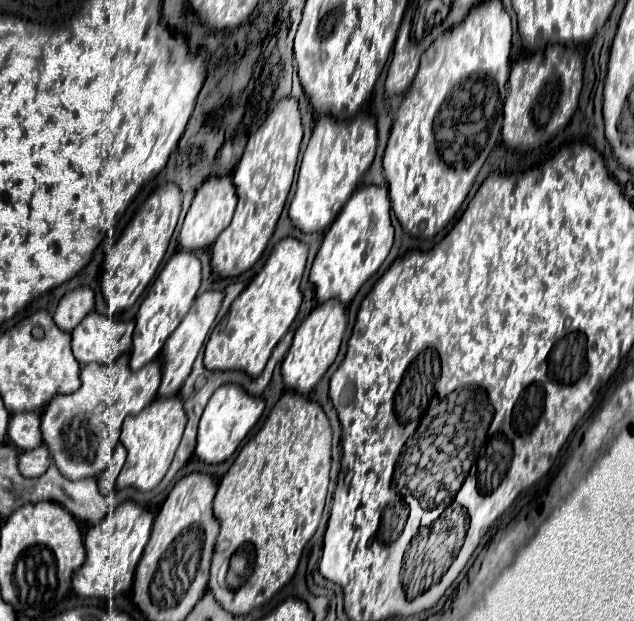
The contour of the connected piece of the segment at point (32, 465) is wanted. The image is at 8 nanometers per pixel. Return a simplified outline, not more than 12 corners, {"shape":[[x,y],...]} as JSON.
{"shape":[[45,444],[19,454],[19,472],[41,476],[51,464]]}

